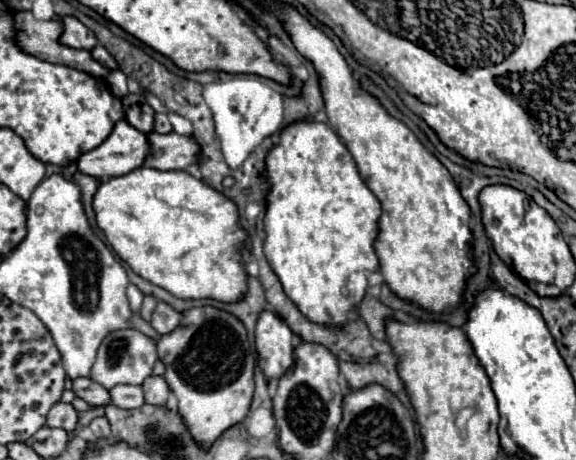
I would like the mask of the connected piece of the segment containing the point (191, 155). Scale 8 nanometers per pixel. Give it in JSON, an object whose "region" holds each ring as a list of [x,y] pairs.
{"region":[[[175,131],[167,135],[149,133],[151,153],[145,159],[145,167],[157,167],[163,171],[171,169],[187,169],[189,165],[197,165],[197,155],[201,155],[201,147],[193,143],[191,137],[177,135]]]}

